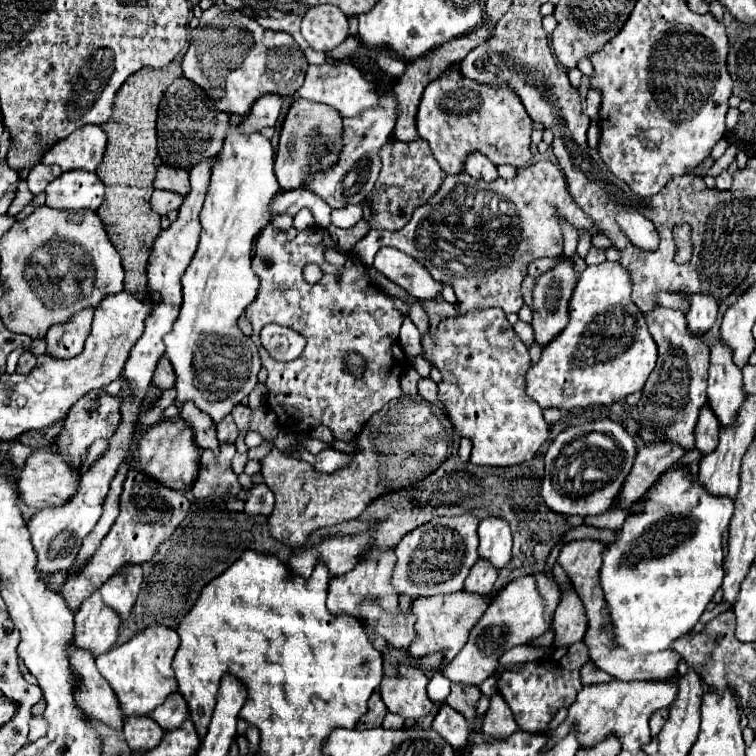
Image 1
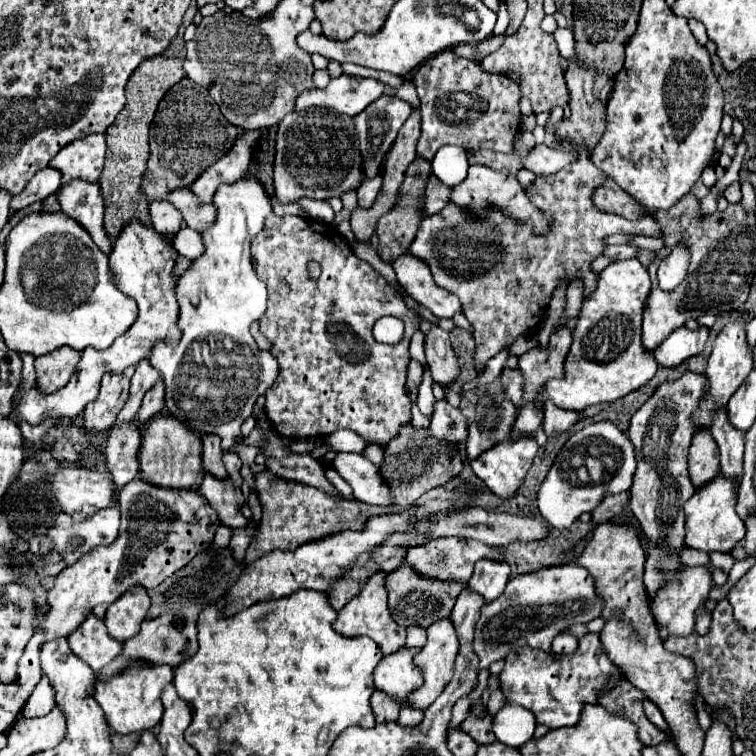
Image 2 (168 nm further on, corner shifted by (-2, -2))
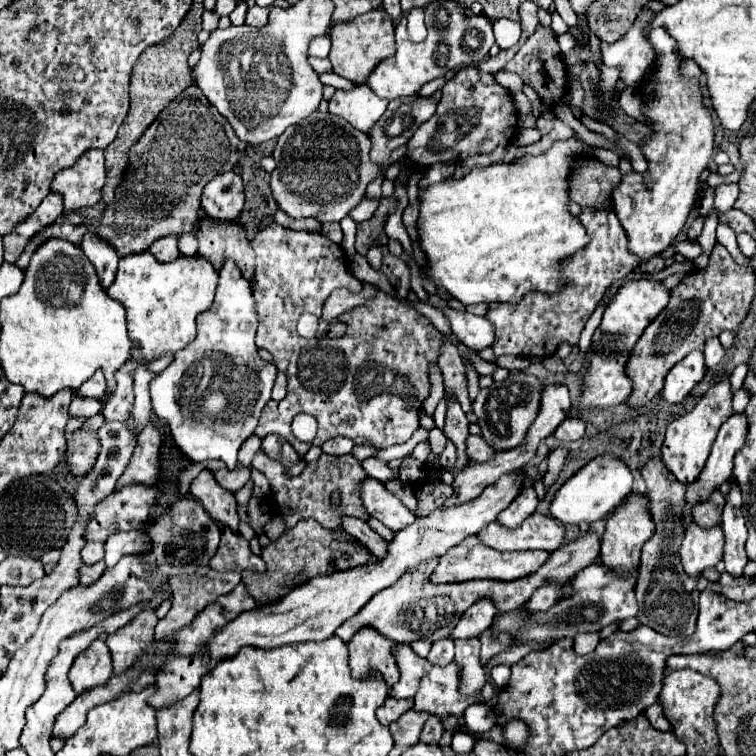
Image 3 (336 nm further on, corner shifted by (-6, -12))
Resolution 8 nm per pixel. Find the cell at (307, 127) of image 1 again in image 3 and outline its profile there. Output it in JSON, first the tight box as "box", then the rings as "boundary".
{"box":[272,112,380,222],"boundary":[[[312,112],[306,120],[290,126],[274,148],[276,170],[272,172],[272,194],[282,212],[292,218],[316,218],[318,222],[340,222],[352,208],[356,208],[366,194],[366,186],[380,176],[380,168],[370,162],[370,140],[364,132],[358,132],[340,116],[330,112]]]}

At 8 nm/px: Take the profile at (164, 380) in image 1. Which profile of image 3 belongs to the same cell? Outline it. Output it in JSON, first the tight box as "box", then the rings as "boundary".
{"box":[118,424,162,488],"boundary":[[[148,424],[140,434],[134,448],[134,456],[118,480],[118,488],[124,484],[154,484],[158,480],[162,434],[156,424]]]}

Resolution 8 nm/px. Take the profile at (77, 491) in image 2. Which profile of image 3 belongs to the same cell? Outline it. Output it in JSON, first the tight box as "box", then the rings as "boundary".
{"box":[82,484,156,564],"boundary":[[[126,484],[120,490],[114,490],[108,498],[100,500],[94,506],[94,512],[86,520],[86,534],[84,534],[86,544],[82,548],[82,560],[86,564],[94,564],[102,560],[102,544],[106,542],[106,536],[118,530],[140,528],[140,524],[150,518],[150,506],[154,506],[154,500],[156,500],[156,490],[150,486],[142,486],[142,484]]]}

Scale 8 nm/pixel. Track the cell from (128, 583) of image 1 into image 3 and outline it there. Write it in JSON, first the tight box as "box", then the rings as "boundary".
{"box":[106,608,156,672],"boundary":[[[146,608],[138,612],[126,626],[108,636],[106,644],[112,654],[114,672],[124,672],[126,668],[134,666],[134,656],[138,656],[138,652],[144,652],[150,646],[150,640],[154,640],[156,622],[156,612]]]}

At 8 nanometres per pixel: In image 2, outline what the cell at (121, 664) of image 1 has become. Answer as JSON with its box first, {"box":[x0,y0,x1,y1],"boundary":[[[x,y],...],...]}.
{"box":[94,662,174,734],"boundary":[[[136,662],[128,670],[116,674],[110,682],[106,684],[96,684],[94,700],[100,704],[104,710],[106,722],[116,734],[132,734],[132,732],[144,732],[152,730],[154,726],[160,724],[164,706],[160,702],[160,692],[166,684],[174,680],[174,672],[168,664],[162,666],[146,666],[142,662]]]}

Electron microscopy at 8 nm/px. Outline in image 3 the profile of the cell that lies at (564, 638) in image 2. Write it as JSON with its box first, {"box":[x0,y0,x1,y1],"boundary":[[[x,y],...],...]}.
{"box":[574,634,600,656],"boundary":[[[578,634],[578,636],[574,636],[574,652],[578,656],[590,654],[598,642],[600,642],[598,634]]]}

